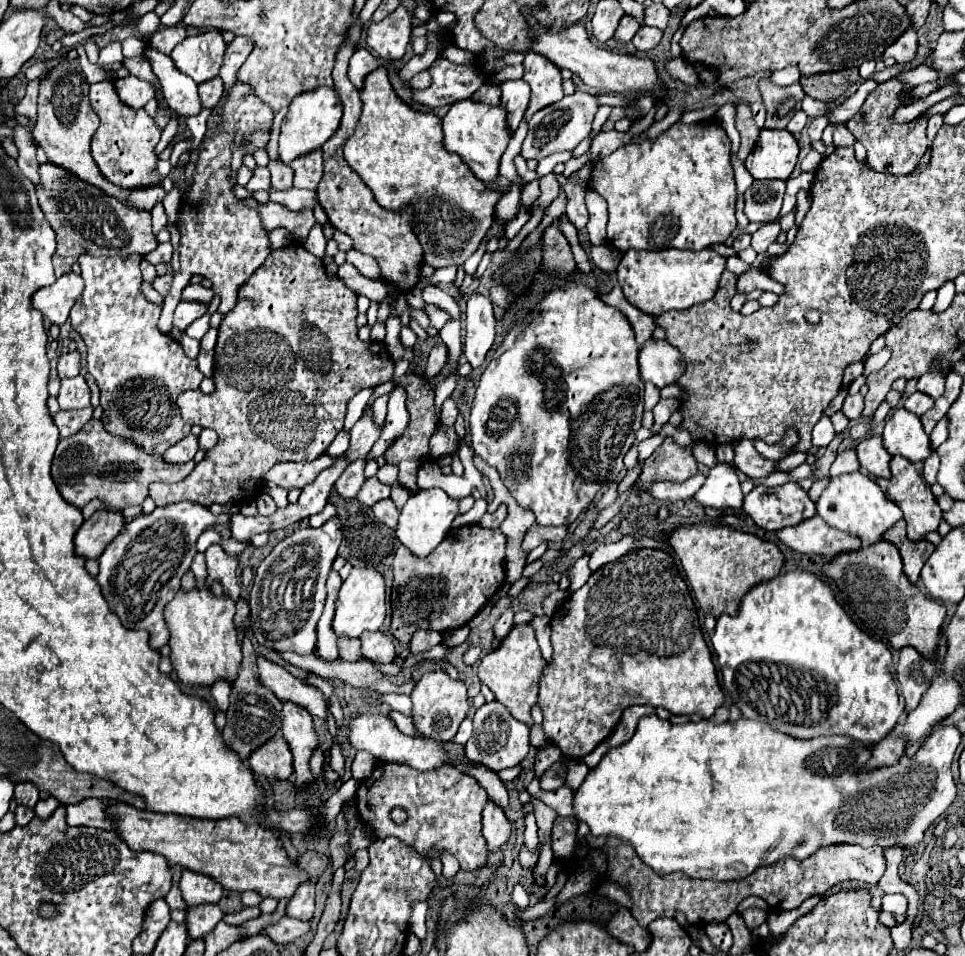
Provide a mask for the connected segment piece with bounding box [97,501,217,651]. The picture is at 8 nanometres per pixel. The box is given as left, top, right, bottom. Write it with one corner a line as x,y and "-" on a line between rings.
193,501
157,507
151,515
143,513
129,521
99,559
97,581
111,611
119,615
127,629
149,631
151,647
157,651
169,639
169,631
163,621
163,605
175,597
181,577
191,567
197,553
195,541
207,529
205,525
211,517
215,519
217,515

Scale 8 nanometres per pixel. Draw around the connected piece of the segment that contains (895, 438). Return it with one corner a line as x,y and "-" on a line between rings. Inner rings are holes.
895,409
889,417
883,431
883,445
891,455
901,455
909,461
925,461
933,453
919,417
907,409

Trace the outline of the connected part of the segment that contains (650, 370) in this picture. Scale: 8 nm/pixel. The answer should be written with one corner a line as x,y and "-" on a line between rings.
647,339
639,351
639,371
641,379
663,389
669,383
675,383
683,373
685,363
681,361
681,353
669,345
665,339

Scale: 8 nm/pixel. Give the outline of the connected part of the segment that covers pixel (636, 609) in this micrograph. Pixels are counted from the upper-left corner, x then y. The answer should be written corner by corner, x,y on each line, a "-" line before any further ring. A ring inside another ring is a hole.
633,549
629,553
625,553
623,557
619,557
613,563
607,563
603,567
599,567
595,573
591,573
589,581
573,591
569,595
569,601
563,601
559,605
559,609
555,611
555,615
551,617
551,643
553,643
553,661
545,665
543,673
541,673
541,683
539,683
539,699
537,705
543,711
543,731
545,737
557,745
561,749
561,753
571,759
571,757
585,757
587,753
591,753
609,733
611,733
611,725
615,725
623,713
625,707
631,705
653,705
653,707
663,707
667,711
671,711
673,715
697,715
701,719
709,719
717,707
723,705
725,697
723,691
719,687
717,681
717,673
715,673
715,665
711,661
711,653
703,641
701,635
701,627
699,627
699,619
697,619
697,611
693,605
693,599
689,595
689,589
683,581
683,577
679,575
675,561
669,553
661,551
661,549

